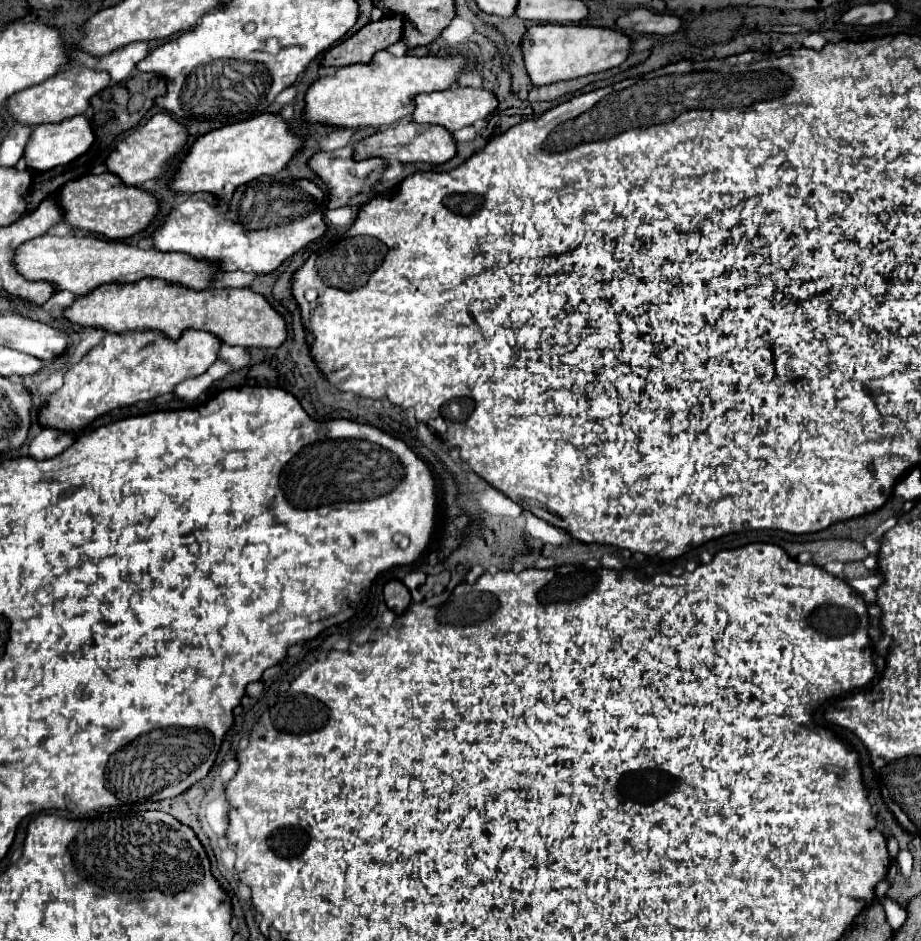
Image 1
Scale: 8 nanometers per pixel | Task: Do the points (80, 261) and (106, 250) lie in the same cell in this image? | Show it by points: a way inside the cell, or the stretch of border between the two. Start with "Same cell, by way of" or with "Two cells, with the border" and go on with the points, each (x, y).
Same cell, by way of (93, 259)

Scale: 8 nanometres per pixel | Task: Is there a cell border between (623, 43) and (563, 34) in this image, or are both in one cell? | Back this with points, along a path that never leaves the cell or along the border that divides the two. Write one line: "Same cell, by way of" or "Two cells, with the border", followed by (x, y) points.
Same cell, by way of (593, 42)

